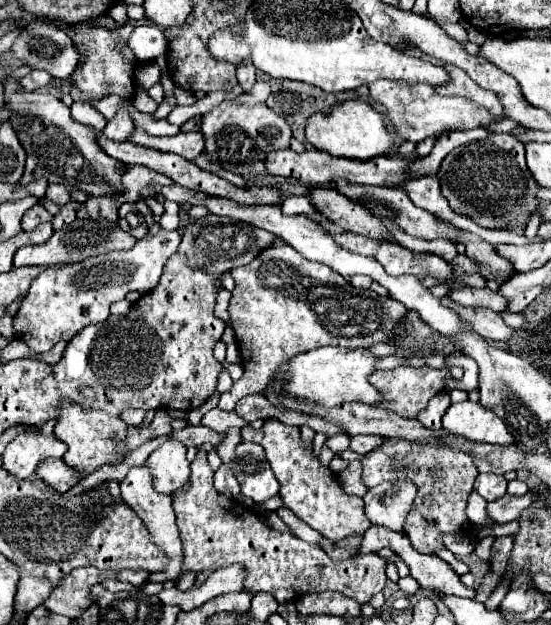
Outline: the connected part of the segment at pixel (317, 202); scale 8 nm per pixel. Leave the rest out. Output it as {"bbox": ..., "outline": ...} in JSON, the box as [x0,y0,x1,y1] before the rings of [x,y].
{"bbox":[309,187,397,243],"outline":[[[313,187],[309,197],[319,213],[341,225],[345,231],[359,233],[369,239],[391,239],[391,243],[397,243],[397,239],[383,227],[383,221],[377,215],[373,215],[361,203],[347,199],[337,189]]]}

